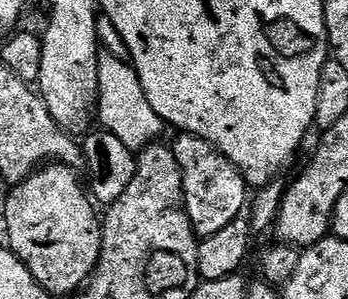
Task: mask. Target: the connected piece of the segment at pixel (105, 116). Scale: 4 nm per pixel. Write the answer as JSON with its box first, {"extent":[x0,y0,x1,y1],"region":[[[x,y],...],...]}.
{"extent":[97,50,165,150],"region":[[[103,50],[99,53],[97,62],[97,86],[99,87],[99,102],[97,105],[97,120],[106,131],[117,134],[125,146],[132,150],[142,150],[160,139],[165,131],[162,118],[149,106],[149,98],[145,98],[145,86],[141,86],[141,78],[137,78],[130,63],[117,58],[113,53]]]}

